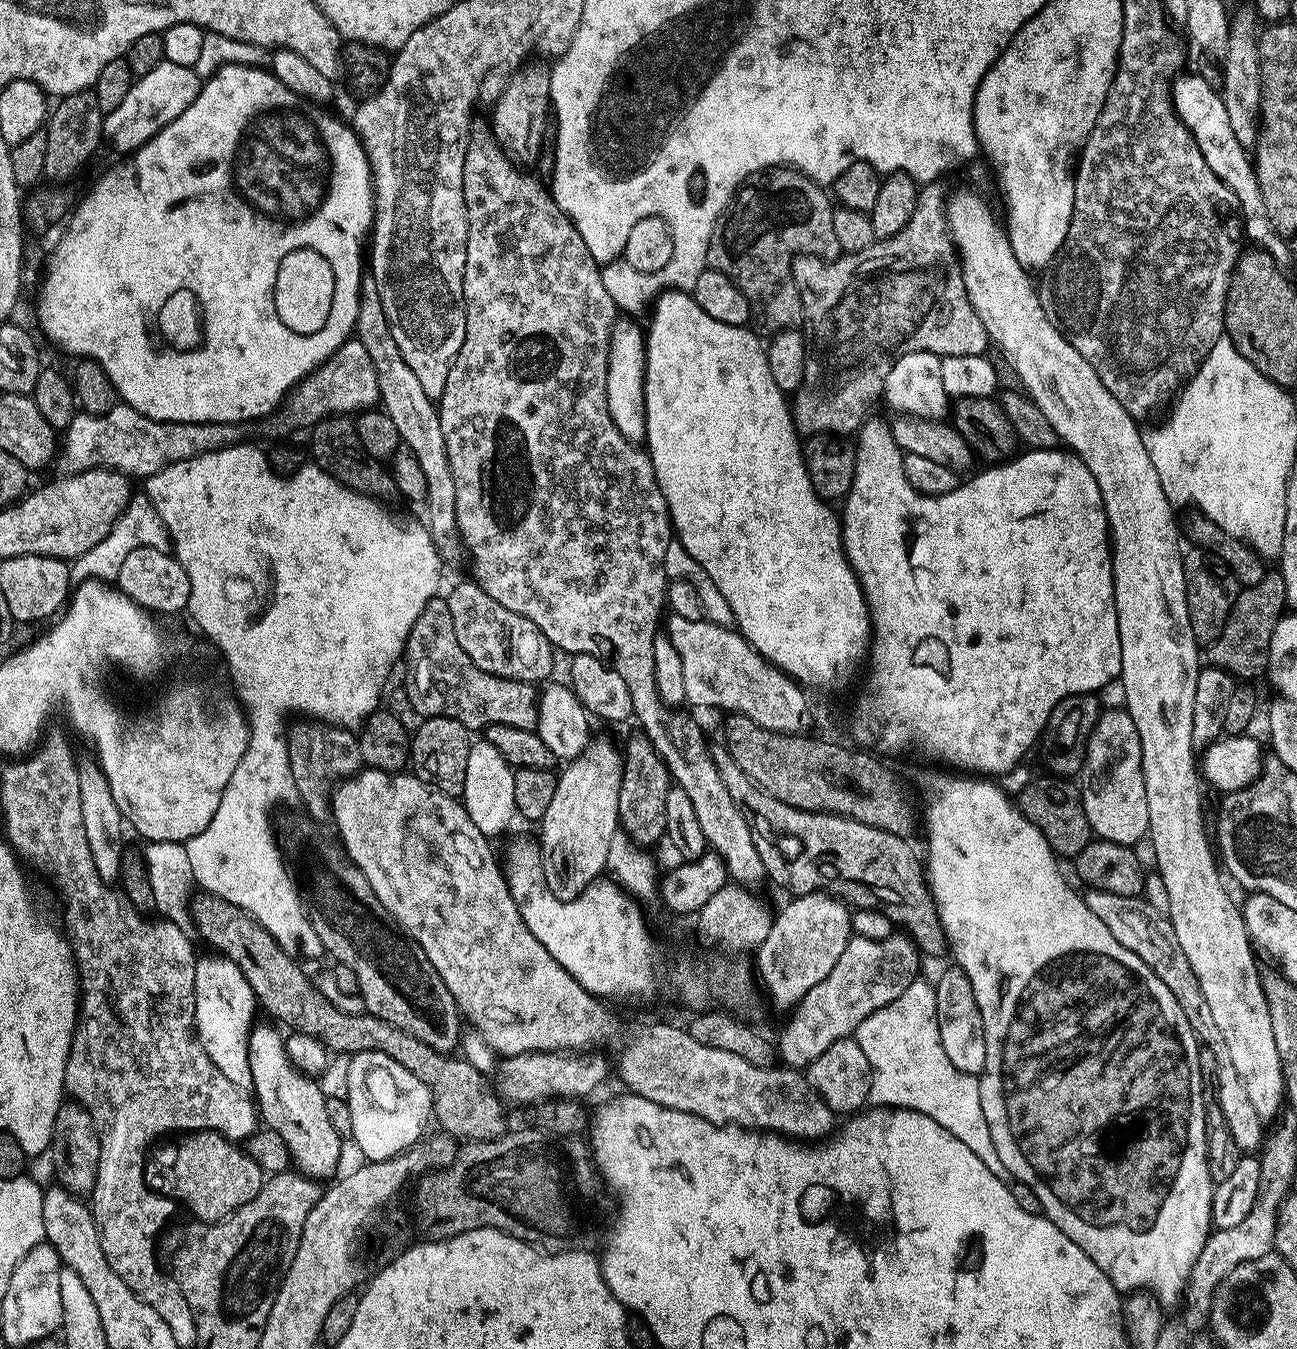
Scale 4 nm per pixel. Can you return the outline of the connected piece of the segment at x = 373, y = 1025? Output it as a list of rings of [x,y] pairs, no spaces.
[[[200,894],[191,901],[190,918],[195,924],[200,936],[213,944],[213,949],[219,950],[228,959],[233,960],[246,974],[246,978],[256,989],[256,995],[288,1028],[305,1032],[307,1035],[316,1036],[332,1054],[351,1054],[354,1052],[381,1052],[390,1058],[394,1058],[401,1066],[406,1066],[410,1073],[419,1081],[429,1087],[432,1095],[432,1115],[435,1123],[440,1123],[452,1136],[466,1136],[474,1140],[496,1140],[504,1132],[508,1120],[504,1117],[505,1101],[494,1091],[493,1085],[487,1084],[485,1073],[479,1072],[469,1060],[465,1060],[456,1054],[445,1054],[426,1046],[426,1042],[418,1042],[414,1034],[386,1022],[382,1018],[371,1014],[343,1013],[336,1009],[319,991],[308,981],[308,976],[303,972],[301,965],[293,957],[288,955],[282,946],[267,932],[254,917],[240,910],[234,905],[228,908],[230,902],[221,900],[219,896]]]

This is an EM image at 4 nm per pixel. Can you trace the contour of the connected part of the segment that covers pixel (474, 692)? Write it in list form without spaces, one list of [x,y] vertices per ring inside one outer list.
[[[433,598],[418,614],[404,644],[403,659],[408,659],[408,692],[406,699],[414,710],[427,717],[456,719],[469,730],[487,729],[490,724],[505,724],[532,730],[536,727],[537,705],[534,692],[527,683],[495,676],[478,666],[462,650],[458,634],[454,634],[454,618],[450,618],[447,599]]]

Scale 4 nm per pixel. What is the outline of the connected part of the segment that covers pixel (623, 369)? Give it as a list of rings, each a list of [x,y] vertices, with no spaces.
[[[617,319],[612,325],[609,346],[609,366],[606,374],[606,398],[609,402],[610,418],[614,426],[634,445],[646,436],[646,405],[644,402],[644,350],[646,332],[632,320]]]

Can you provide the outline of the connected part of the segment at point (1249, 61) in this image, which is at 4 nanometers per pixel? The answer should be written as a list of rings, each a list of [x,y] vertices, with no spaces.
[[[1240,8],[1230,16],[1226,54],[1221,57],[1222,84],[1220,92],[1224,97],[1226,111],[1230,114],[1230,124],[1238,136],[1238,141],[1245,146],[1255,145],[1258,139],[1258,121],[1260,110],[1260,49],[1258,47],[1257,15],[1253,9]]]

